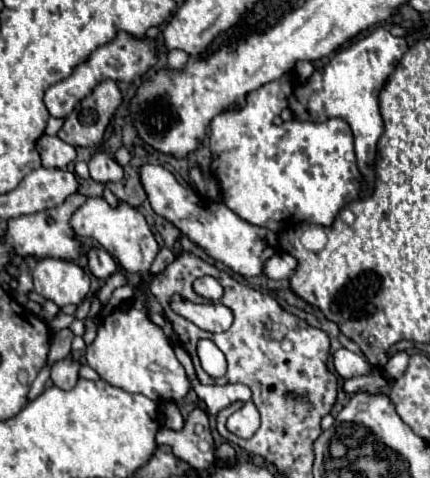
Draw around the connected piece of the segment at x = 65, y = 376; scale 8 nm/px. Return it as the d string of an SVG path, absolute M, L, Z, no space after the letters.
M63 358L63 360L55 362L51 368L53 384L61 390L71 390L79 380L79 368L81 368L81 364L73 358Z

